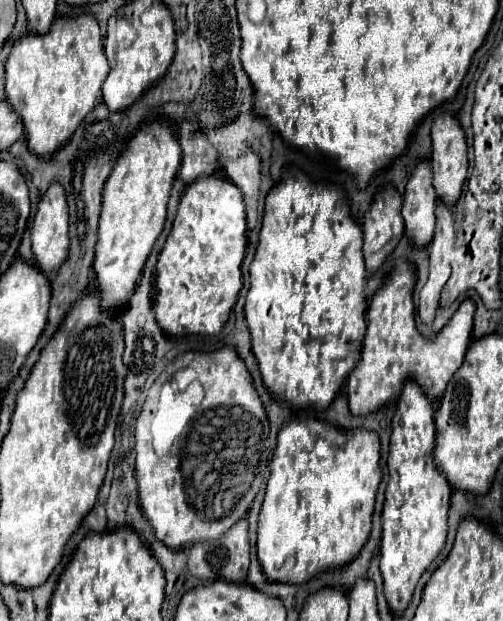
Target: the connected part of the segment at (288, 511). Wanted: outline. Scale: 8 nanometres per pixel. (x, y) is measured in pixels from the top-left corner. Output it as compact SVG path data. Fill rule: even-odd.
M310 417L294 419L282 427L278 433L278 447L270 463L270 479L258 521L256 549L266 579L274 583L302 585L320 571L340 569L358 557L372 531L376 491L382 479L378 461L380 443L378 435L372 431L342 431L330 423Z

